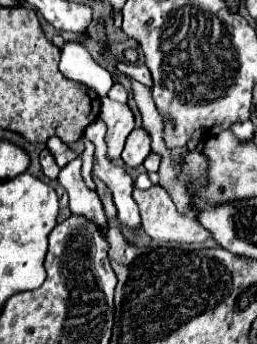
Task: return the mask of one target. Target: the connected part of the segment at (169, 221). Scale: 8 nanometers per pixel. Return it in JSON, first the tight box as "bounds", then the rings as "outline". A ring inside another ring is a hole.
{"bounds":[133,185,209,243],"outline":[[[159,185],[147,191],[135,189],[133,197],[141,209],[141,225],[151,239],[179,241],[179,243],[203,243],[209,231],[197,221],[197,211],[191,207],[187,215],[177,213],[171,197]]]}

